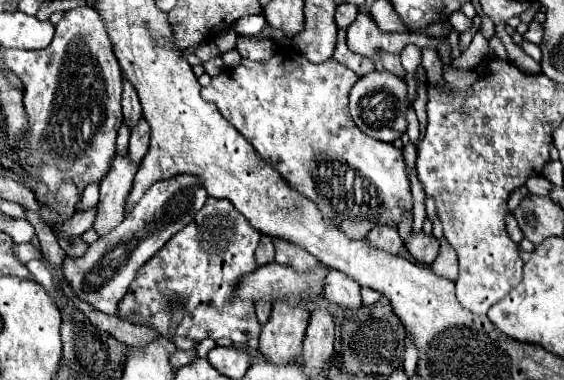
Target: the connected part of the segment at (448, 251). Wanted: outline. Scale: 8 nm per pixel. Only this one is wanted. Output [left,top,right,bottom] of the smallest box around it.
[430,239,458,281]

